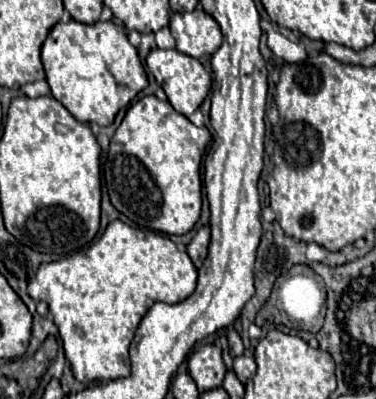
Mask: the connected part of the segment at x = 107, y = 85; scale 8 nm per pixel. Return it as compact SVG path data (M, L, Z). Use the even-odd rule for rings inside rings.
M69 20L55 24L43 44L43 66L51 94L79 122L97 122L109 126L117 112L125 108L145 86L147 74L137 56L137 48L129 44L123 26L117 22L83 24Z

